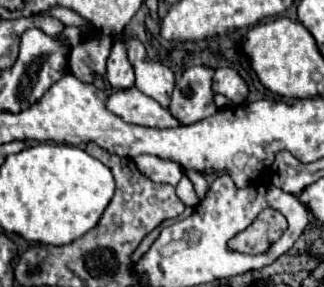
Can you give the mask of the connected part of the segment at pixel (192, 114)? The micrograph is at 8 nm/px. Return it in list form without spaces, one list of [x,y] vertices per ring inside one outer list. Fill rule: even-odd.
[[[191,66],[177,78],[169,110],[181,124],[193,124],[217,112],[211,90],[213,74],[215,70],[209,66]]]

